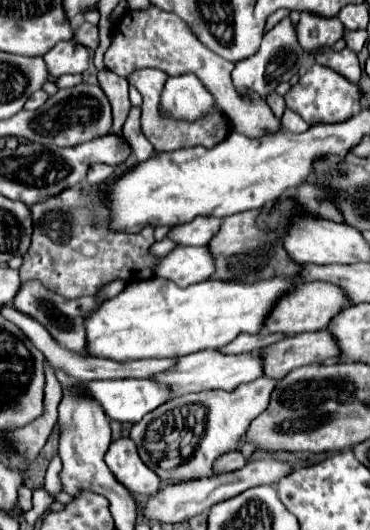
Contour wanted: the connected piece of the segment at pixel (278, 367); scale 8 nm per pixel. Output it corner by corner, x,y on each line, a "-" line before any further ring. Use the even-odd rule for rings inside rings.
328,331
302,333
286,337
264,349
266,359
262,359
262,367
266,367
264,375
282,379
292,369
312,363
324,363
334,355
340,355
336,341
328,335

